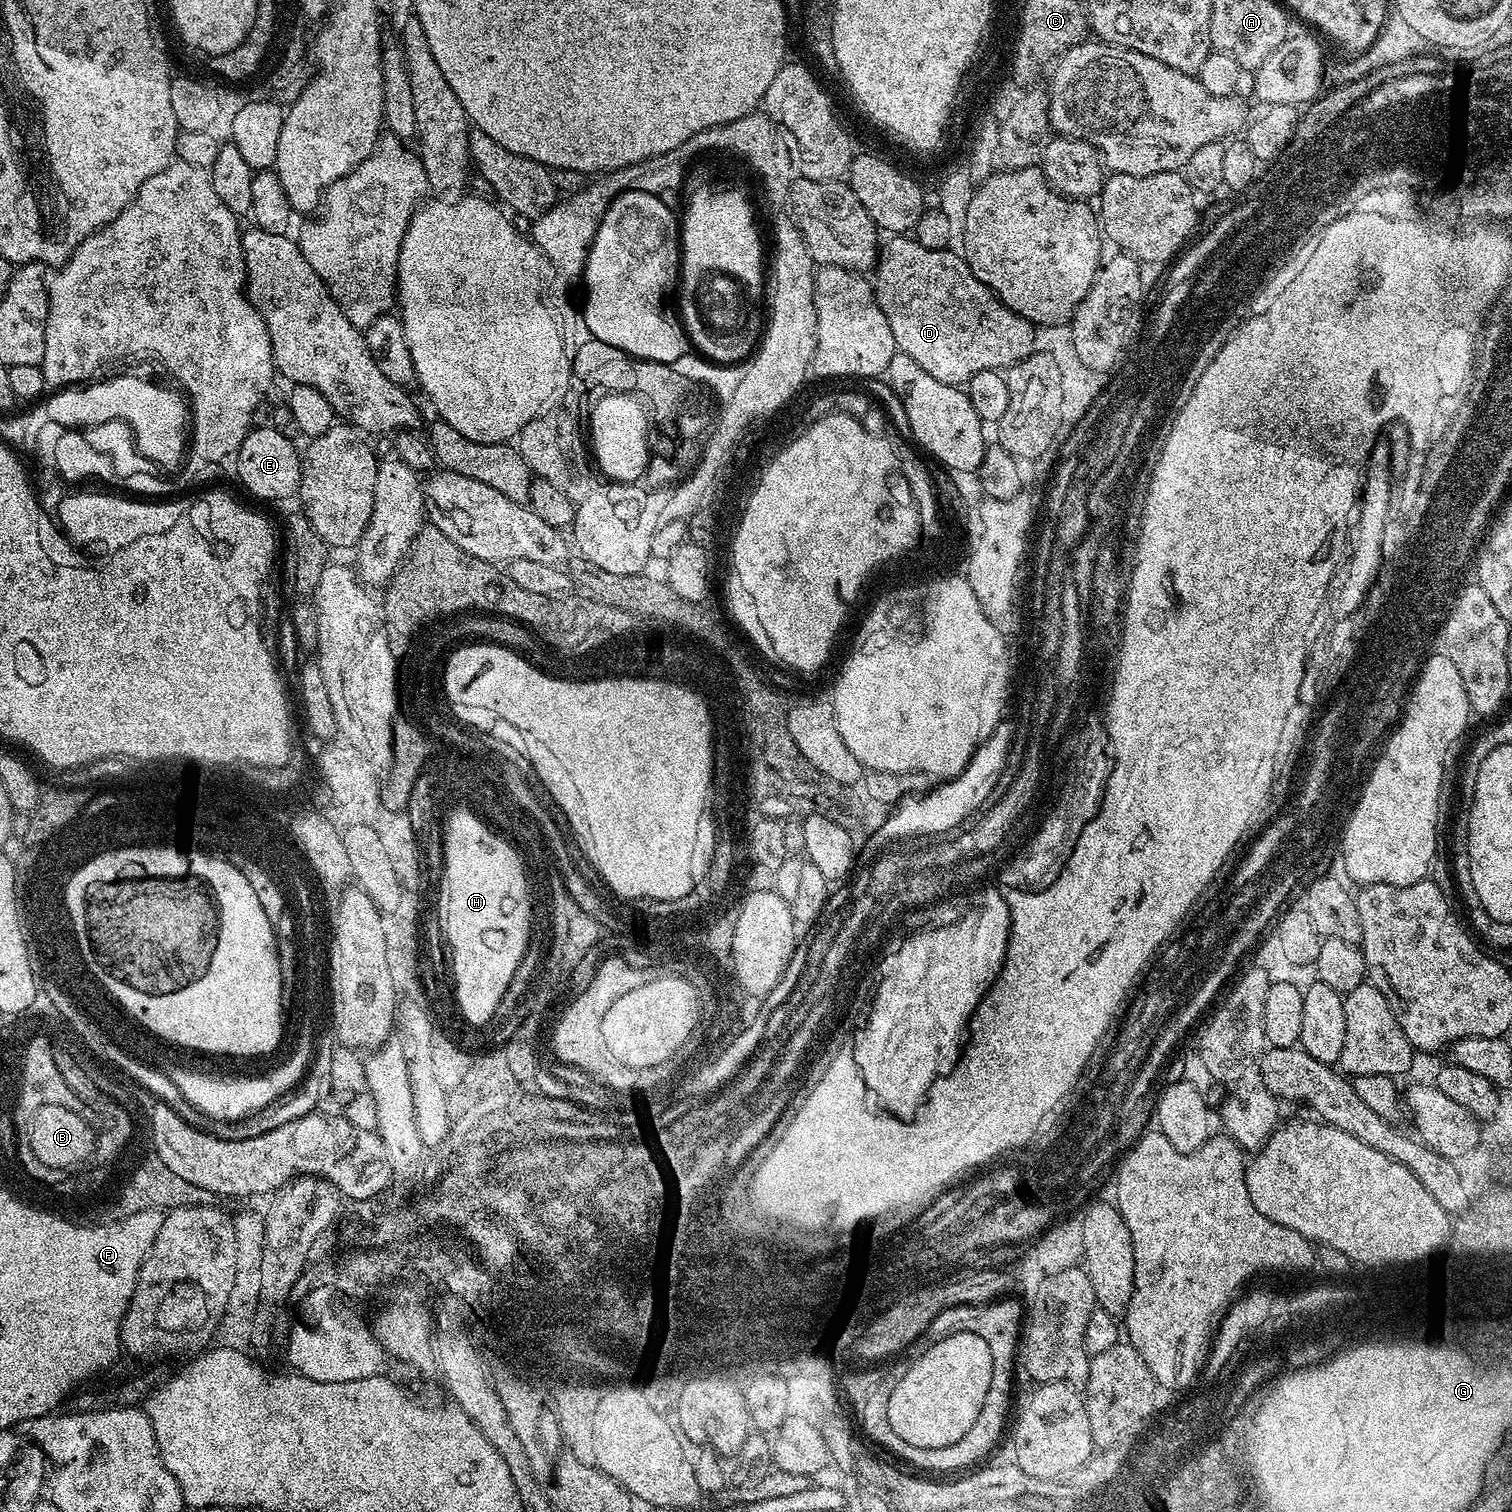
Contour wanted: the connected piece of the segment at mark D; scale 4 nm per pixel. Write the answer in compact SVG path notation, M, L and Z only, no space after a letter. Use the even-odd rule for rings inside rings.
M896 234L891 238L885 239L882 247L878 252L878 259L874 269L874 291L878 306L885 315L886 322L889 323L890 331L894 336L899 351L905 352L910 358L914 358L914 362L918 362L918 366L922 366L922 370L926 370L926 374L938 378L938 382L946 382L947 384L955 384L957 386L967 385L970 378L974 378L974 374L978 374L982 370L1007 370L1013 368L1018 362L1022 362L1032 352L1037 351L1036 344L1037 329L1026 318L1022 318L1014 310L1010 310L1003 302L996 297L986 285L981 282L978 277L970 270L970 266L964 261L963 255L959 252L949 250L930 250L926 246L919 244L915 238L908 234Z

